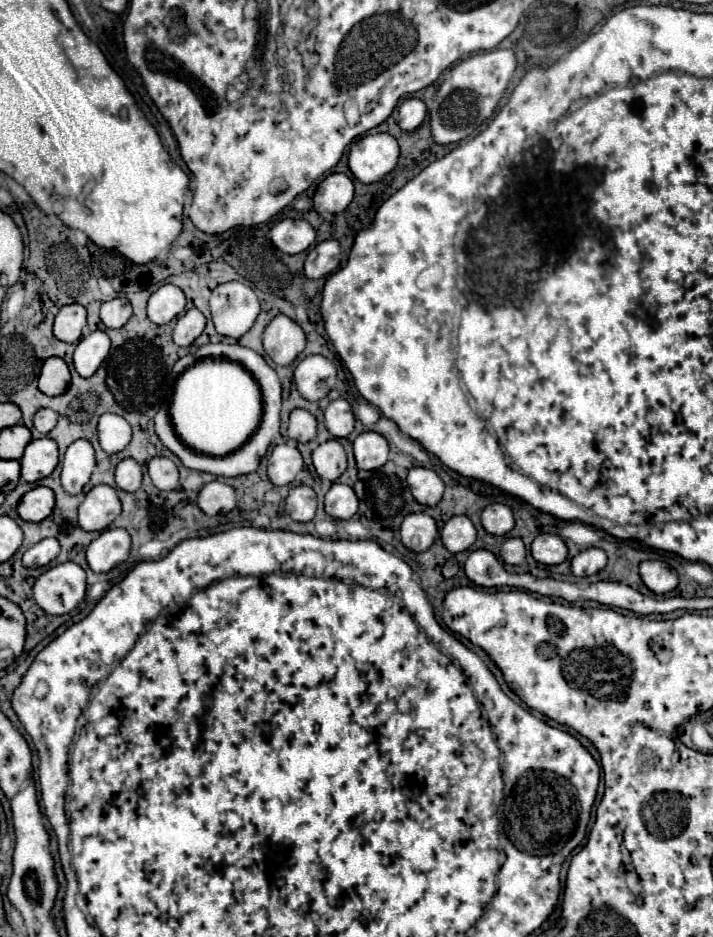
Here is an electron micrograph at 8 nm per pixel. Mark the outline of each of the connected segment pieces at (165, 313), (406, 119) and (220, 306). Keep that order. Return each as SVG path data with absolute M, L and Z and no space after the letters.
M164 284L148 300L148 318L154 324L168 324L172 318L184 312L186 298L178 286Z
M406 98L398 108L398 126L402 130L416 130L426 118L426 106L418 98Z
M228 282L214 288L210 298L216 332L230 338L246 334L260 314L258 296L242 282Z

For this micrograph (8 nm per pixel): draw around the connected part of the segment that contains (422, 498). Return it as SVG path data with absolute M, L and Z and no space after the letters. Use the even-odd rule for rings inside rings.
M410 468L408 472L408 486L412 496L418 504L436 506L444 494L444 482L434 470L428 468Z

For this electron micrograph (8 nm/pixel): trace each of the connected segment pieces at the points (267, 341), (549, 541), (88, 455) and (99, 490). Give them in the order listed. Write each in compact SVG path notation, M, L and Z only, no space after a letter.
M284 314L276 316L264 330L264 350L278 366L292 364L304 346L304 330Z
M540 534L534 538L532 548L530 548L532 556L536 562L554 566L554 564L562 564L568 556L568 548L564 544L564 540L556 534Z
M76 440L68 446L62 462L62 486L68 494L76 496L90 482L96 466L94 448L88 440Z
M100 484L94 486L78 508L78 524L86 532L106 530L122 512L116 490Z

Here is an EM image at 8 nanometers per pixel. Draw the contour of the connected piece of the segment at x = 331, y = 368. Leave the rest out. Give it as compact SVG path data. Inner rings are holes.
M306 356L294 370L294 382L302 398L322 400L336 384L336 366L324 356Z

